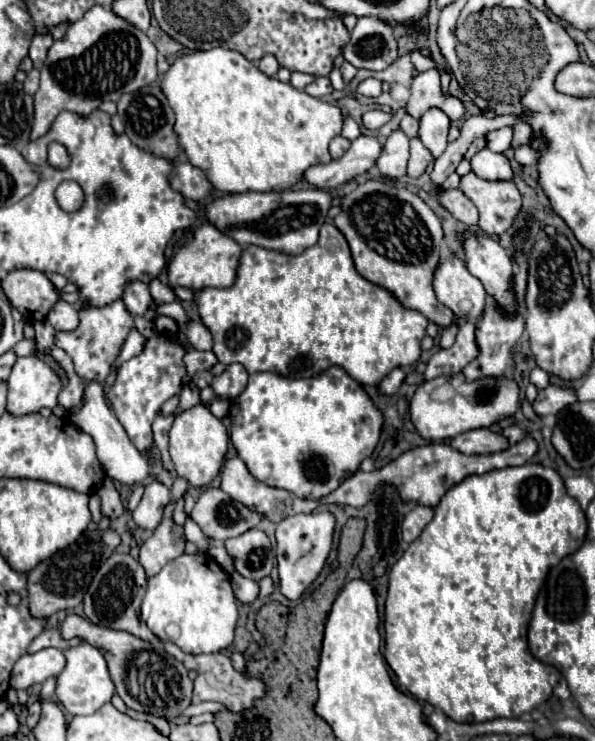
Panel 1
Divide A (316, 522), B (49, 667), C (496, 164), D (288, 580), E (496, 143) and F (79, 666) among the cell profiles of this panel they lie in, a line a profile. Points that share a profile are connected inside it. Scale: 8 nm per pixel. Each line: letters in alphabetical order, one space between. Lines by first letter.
A D
B
C
E
F

